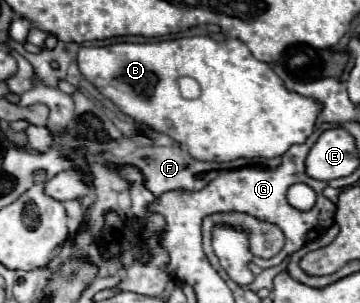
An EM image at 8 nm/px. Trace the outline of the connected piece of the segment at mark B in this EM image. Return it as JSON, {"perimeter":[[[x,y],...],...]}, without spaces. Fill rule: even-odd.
{"perimeter":[[[208,35],[182,37],[156,43],[116,43],[106,47],[80,47],[78,67],[100,95],[110,99],[122,113],[136,123],[152,127],[172,137],[182,151],[194,155],[198,161],[234,161],[247,157],[270,159],[284,155],[290,145],[304,143],[314,129],[320,113],[320,103],[290,93],[282,79],[270,69],[268,63],[254,59],[248,47],[238,39],[214,41]],[[180,77],[192,77],[200,85],[198,99],[184,99],[178,87]]]}

